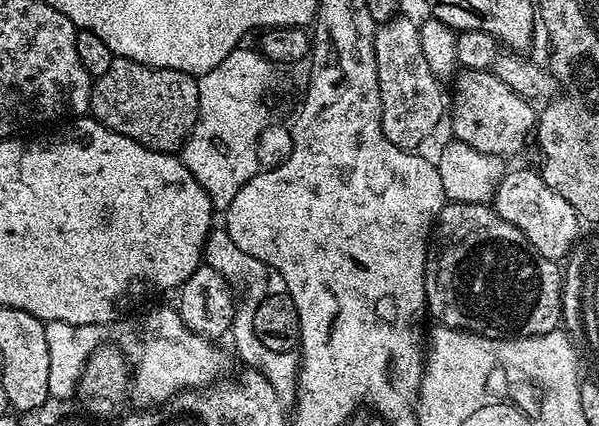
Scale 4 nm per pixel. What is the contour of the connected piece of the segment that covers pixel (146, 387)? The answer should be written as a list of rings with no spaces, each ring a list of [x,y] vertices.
[[[177,307],[158,308],[150,312],[142,320],[139,328],[126,328],[118,336],[117,343],[124,349],[132,365],[132,383],[129,399],[138,403],[142,410],[150,410],[155,406],[161,406],[173,396],[179,396],[182,392],[209,388],[223,379],[226,368],[226,356],[217,347],[215,341],[207,340],[205,336],[188,330],[184,318],[178,313]]]

